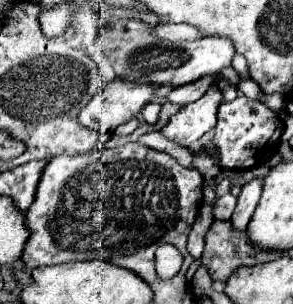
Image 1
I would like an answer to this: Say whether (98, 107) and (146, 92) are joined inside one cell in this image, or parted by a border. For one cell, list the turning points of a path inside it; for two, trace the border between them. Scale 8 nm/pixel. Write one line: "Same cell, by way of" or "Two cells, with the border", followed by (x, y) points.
Same cell, by way of (122, 109)

